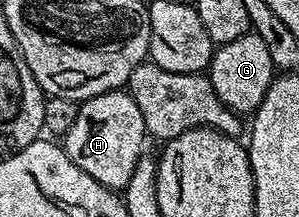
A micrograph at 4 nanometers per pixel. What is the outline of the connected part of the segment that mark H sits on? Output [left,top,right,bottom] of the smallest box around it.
[62,89,146,191]

